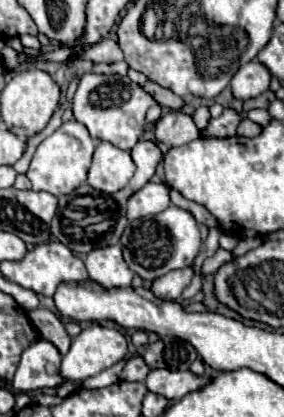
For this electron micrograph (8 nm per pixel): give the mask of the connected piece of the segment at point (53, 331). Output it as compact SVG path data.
M38 307L38 309L32 309L32 311L28 313L28 317L30 317L32 325L36 327L36 331L40 333L42 339L54 343L62 355L68 353L72 339L70 339L70 335L66 333L62 321L60 321L52 311L48 311L48 309L44 309L44 307Z

